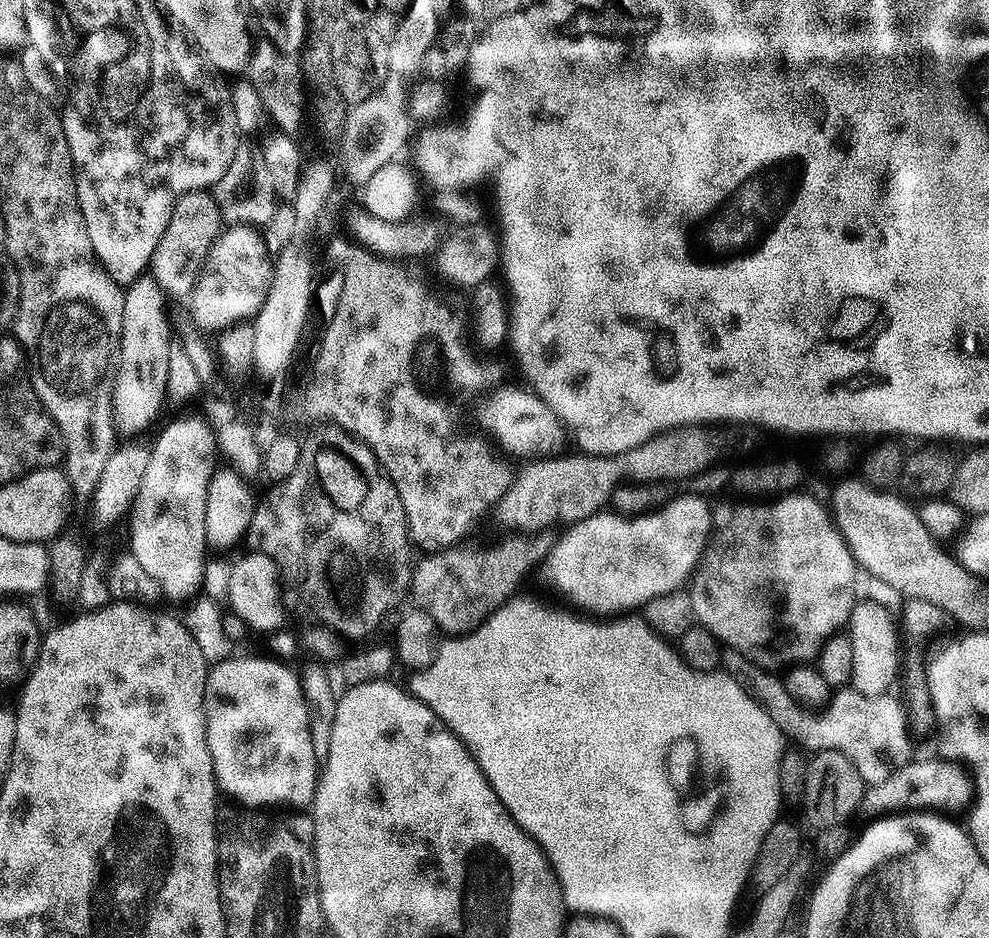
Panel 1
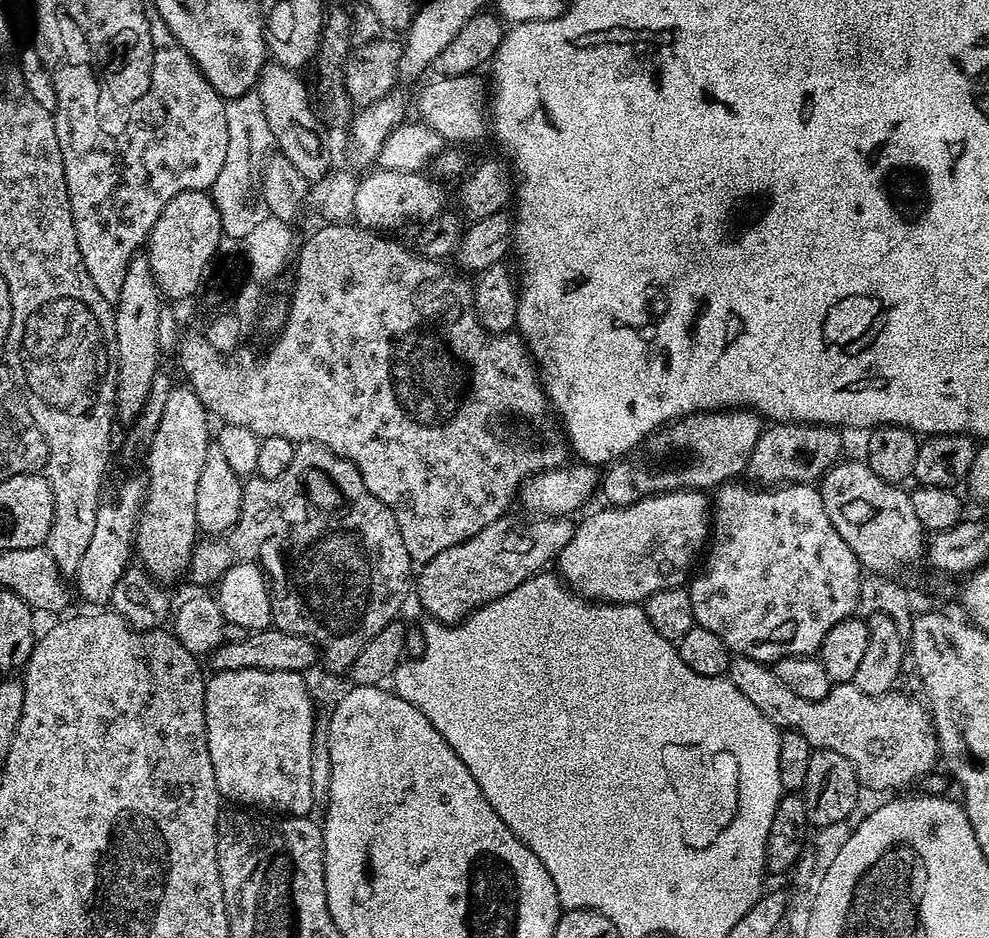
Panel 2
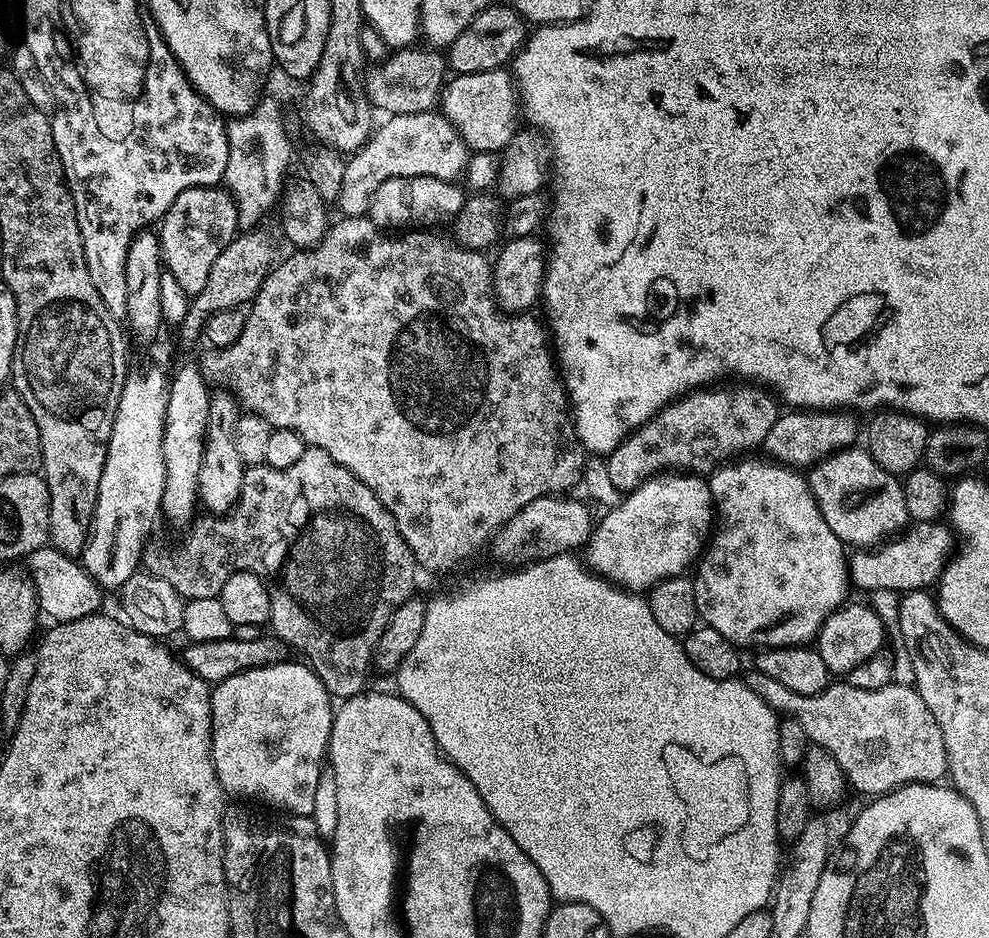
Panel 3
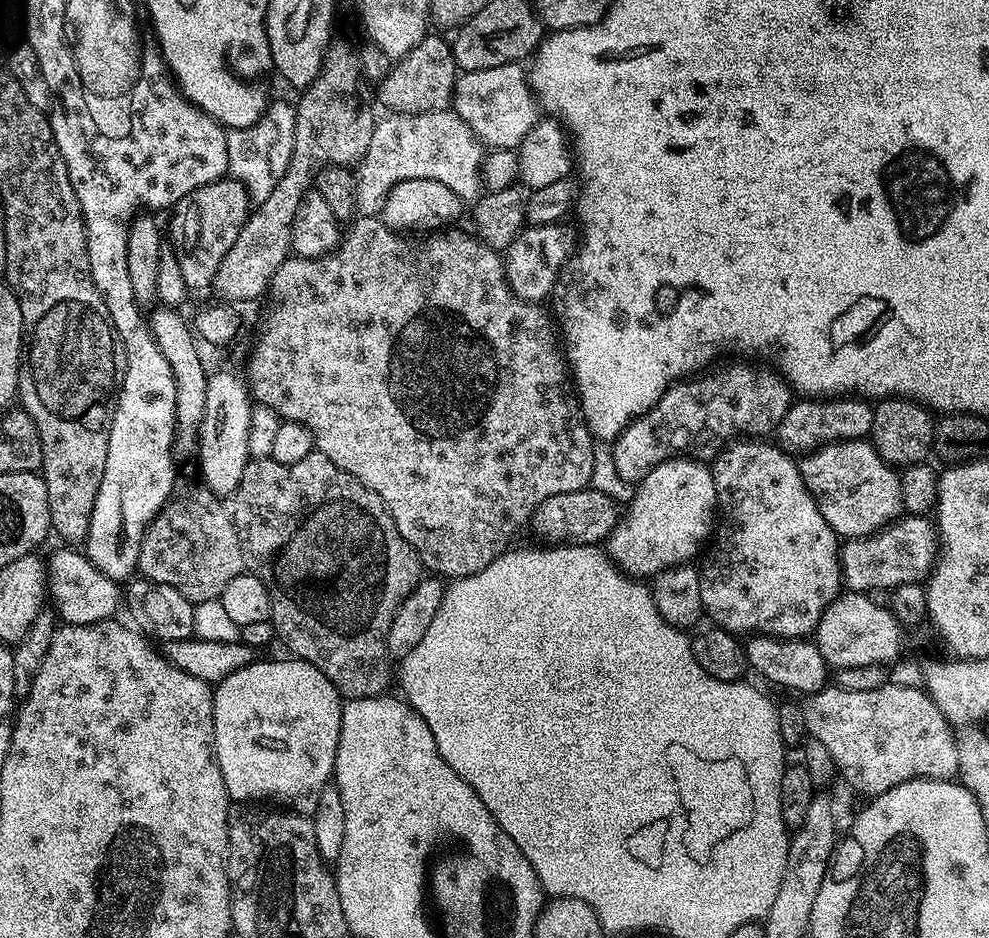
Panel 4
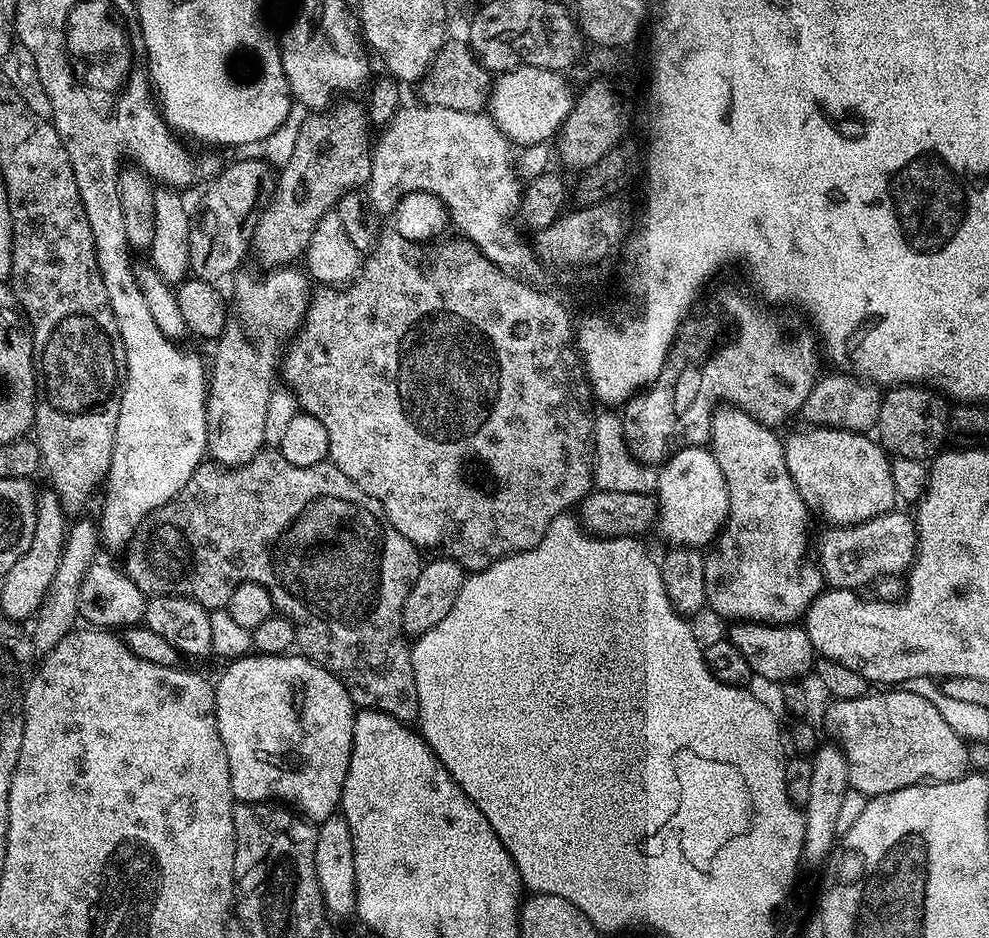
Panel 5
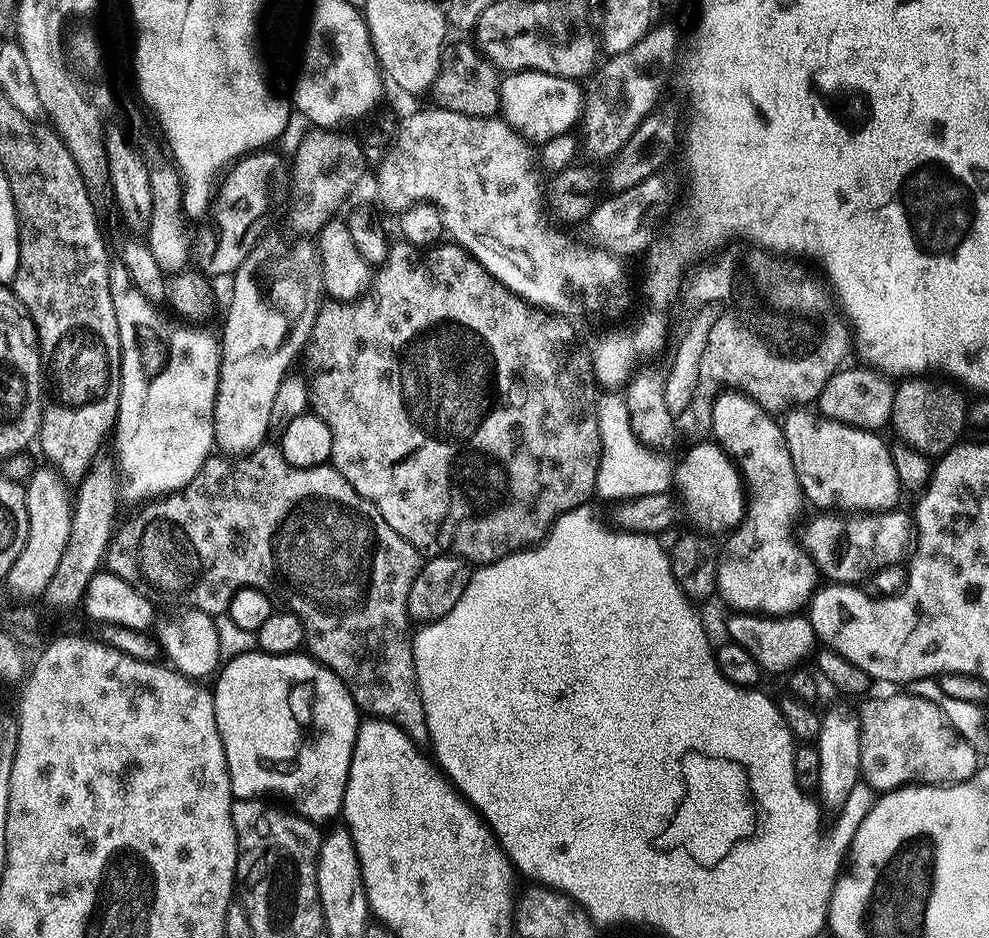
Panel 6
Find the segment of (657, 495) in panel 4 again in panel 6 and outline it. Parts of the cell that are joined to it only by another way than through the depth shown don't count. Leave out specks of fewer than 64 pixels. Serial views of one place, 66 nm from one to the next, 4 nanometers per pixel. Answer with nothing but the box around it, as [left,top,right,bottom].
[674,442,746,533]

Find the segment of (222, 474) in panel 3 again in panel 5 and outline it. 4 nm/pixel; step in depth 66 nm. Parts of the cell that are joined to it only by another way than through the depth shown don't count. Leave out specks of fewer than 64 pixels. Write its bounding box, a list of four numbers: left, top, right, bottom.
[207,267,310,469]

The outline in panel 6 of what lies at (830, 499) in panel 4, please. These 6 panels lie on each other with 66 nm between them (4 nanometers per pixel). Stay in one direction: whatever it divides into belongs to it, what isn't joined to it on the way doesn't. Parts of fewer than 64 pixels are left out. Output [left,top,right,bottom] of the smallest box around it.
[783,406,902,514]

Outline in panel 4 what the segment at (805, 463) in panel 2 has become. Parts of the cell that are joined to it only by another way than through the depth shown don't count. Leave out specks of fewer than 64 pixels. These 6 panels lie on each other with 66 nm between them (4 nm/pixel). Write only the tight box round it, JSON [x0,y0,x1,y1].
[774,398,873,454]

